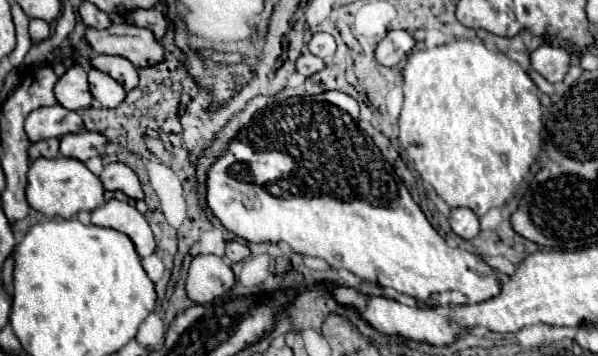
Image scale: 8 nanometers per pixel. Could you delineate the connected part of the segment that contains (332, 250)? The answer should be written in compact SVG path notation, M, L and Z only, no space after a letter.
M325 91L325 93L313 95L313 97L291 97L283 103L273 103L273 105L267 105L265 109L257 111L253 115L253 121L243 131L239 131L239 135L231 141L225 155L221 159L217 159L213 163L213 167L209 169L209 179L207 179L207 205L209 205L209 209L221 219L221 223L231 233L235 233L247 241L253 241L253 243L285 241L301 255L325 259L333 269L347 269L363 281L373 282L381 285L381 287L391 287L403 295L411 295L411 297L421 299L429 305L453 305L453 307L455 305L471 305L471 303L481 303L483 299L493 299L495 295L499 295L499 287L501 287L499 271L495 267L487 265L479 255L463 251L459 247L453 249L445 243L443 237L439 237L439 233L431 227L431 223L427 221L427 217L419 209L419 205L411 199L403 181L395 175L393 167L383 159L383 155L375 147L373 139L357 127L355 119L351 117L351 113L357 113L357 107L359 107L357 101L349 95L345 95L341 91Z

